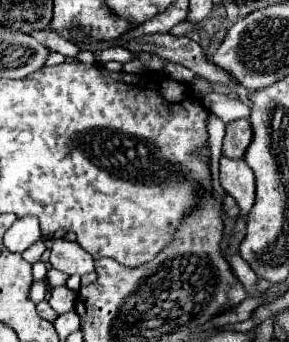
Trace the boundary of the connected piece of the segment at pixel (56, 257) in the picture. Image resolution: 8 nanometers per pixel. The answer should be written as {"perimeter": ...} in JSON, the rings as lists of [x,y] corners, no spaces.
{"perimeter":[[[58,238],[50,248],[50,264],[52,268],[66,272],[66,274],[90,274],[94,272],[94,258],[78,246],[78,242],[68,242]]]}

